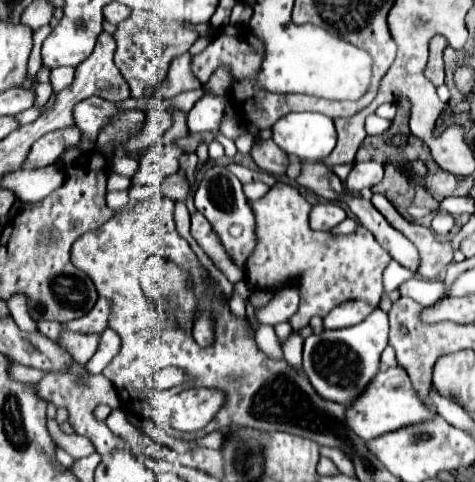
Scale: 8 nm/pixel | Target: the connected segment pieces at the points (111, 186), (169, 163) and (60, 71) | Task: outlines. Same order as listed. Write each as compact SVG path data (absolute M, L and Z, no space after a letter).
M112 173L108 179L108 191L126 191L130 187L130 179L118 173Z
M156 143L150 151L146 151L138 163L138 173L134 175L134 185L160 185L160 181L178 171L178 157L182 155L176 145Z
M56 67L56 69L52 69L50 81L52 81L54 93L60 93L60 91L66 89L68 85L72 85L74 73L76 73L76 69L72 69L72 67Z

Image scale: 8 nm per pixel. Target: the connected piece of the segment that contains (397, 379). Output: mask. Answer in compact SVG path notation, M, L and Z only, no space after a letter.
M402 367L378 373L376 381L372 383L372 389L368 389L368 393L364 393L364 397L360 397L356 405L350 405L350 409L352 409L352 427L364 441L372 441L380 435L394 433L408 425L424 423L436 415L436 411L418 397L418 391L412 387L412 381Z

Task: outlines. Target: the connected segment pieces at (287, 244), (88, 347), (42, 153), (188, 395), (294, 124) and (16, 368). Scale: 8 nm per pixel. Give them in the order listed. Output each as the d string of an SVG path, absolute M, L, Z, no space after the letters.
M278 181L264 197L252 201L256 213L256 253L248 259L246 281L254 289L268 289L290 279L298 279L300 285L300 309L292 315L292 329L308 325L312 315L326 317L336 305L362 299L376 305L384 293L382 273L392 261L388 251L372 237L372 233L358 223L350 235L334 237L330 233L314 231L308 225L310 203L300 191L288 183Z
M62 329L60 339L64 339L64 345L78 363L86 363L92 357L92 353L96 353L98 335L76 335L76 333L66 335L66 329Z
M76 127L58 129L56 133L46 133L36 141L36 145L30 147L20 169L34 171L34 169L44 169L48 165L54 165L68 149L76 147L78 141L80 141L80 131Z
M186 389L174 395L168 403L170 425L178 431L202 429L222 407L218 389Z
M288 113L272 127L276 145L298 159L316 161L328 157L336 147L334 121L322 113Z
M12 363L8 367L8 377L12 381L18 381L18 383L36 383L36 381L40 381L42 375L44 375L42 371L26 367L26 365L20 365L20 363Z

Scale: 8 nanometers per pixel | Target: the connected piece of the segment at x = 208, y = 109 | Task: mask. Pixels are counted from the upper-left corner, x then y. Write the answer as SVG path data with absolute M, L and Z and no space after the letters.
M204 95L192 107L192 111L188 113L188 129L190 129L190 133L202 133L202 131L212 133L214 137L218 137L216 141L224 145L226 155L234 157L236 155L234 141L222 139L222 131L220 131L222 117L224 117L224 105L226 105L224 97L220 97L220 95Z

